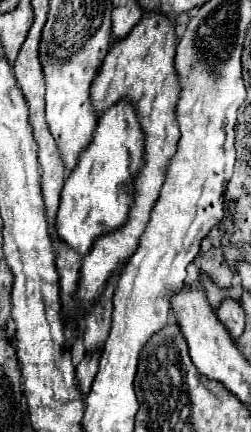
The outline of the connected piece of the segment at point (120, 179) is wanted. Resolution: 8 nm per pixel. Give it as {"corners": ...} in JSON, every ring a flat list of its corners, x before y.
{"corners":[[118,100,114,108,108,108,100,118,92,134,90,144,80,152,76,168,70,172,62,200,58,208,58,236,78,250,82,256,90,254,90,248,98,236,118,230,126,224,130,204,134,204,134,176,142,170,142,128,134,108,126,100]]}

